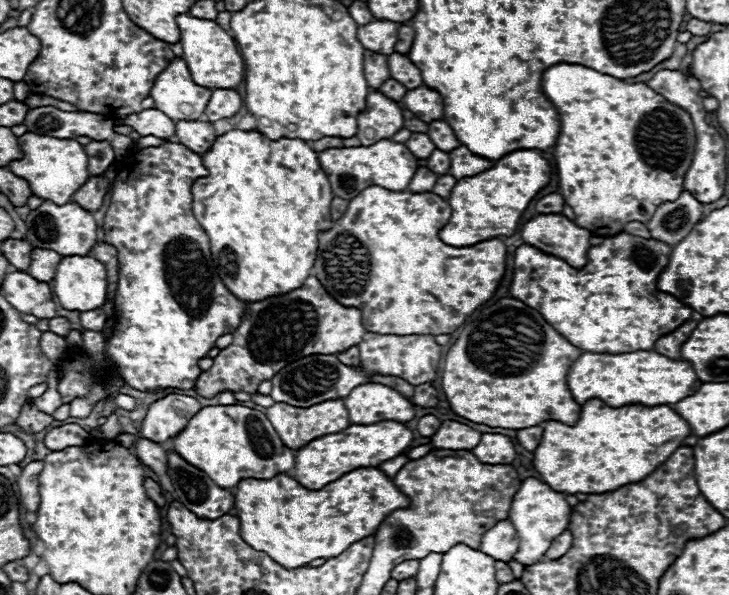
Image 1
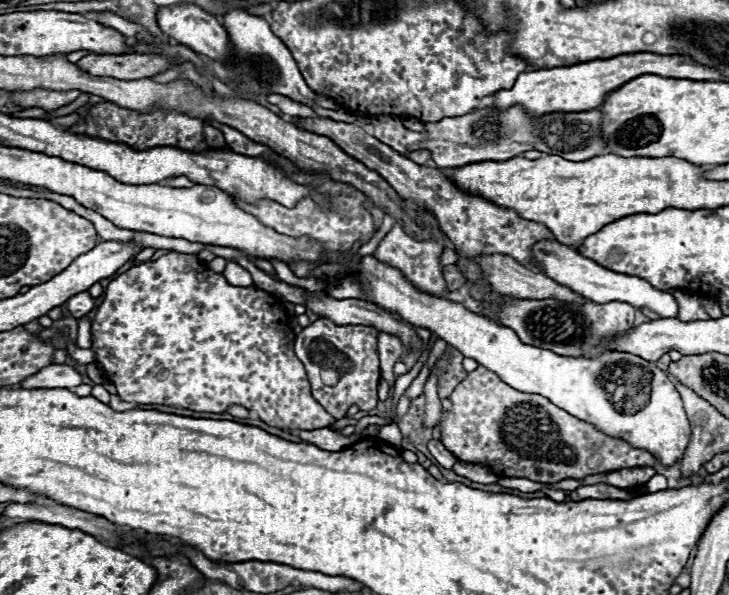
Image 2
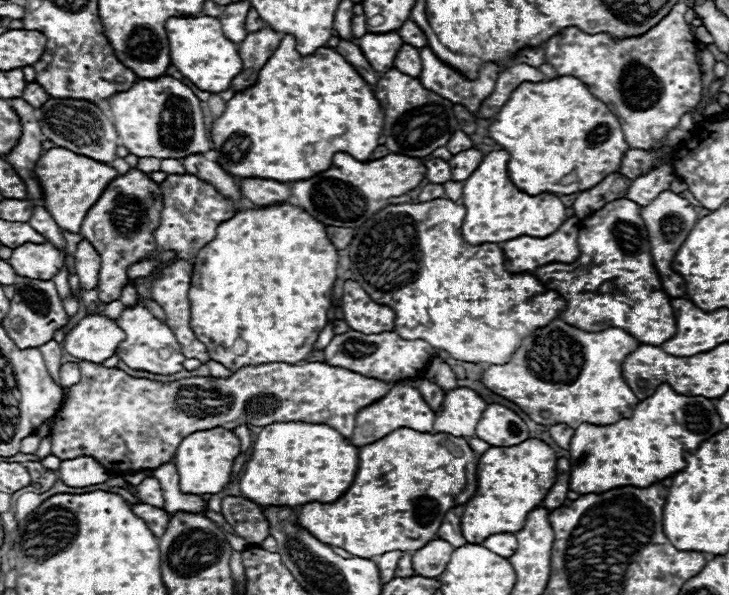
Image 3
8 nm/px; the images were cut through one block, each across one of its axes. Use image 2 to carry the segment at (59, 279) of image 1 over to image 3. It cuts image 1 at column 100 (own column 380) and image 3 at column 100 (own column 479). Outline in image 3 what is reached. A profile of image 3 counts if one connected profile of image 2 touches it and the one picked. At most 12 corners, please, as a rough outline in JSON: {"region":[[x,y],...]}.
{"region":[[88,314],[66,334],[70,356],[102,364],[124,332]]}

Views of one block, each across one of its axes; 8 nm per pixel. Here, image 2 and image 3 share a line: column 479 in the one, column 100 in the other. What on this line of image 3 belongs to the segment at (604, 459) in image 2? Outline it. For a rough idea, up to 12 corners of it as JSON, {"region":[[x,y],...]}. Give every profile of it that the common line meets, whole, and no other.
{"region":[[80,362],[52,454],[152,470],[218,426],[350,438],[394,386],[324,362],[154,382]]}

